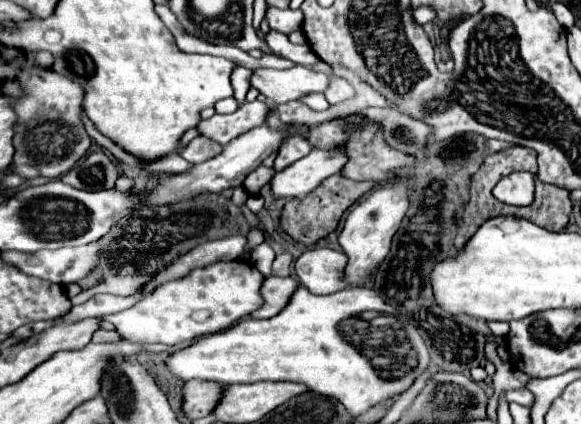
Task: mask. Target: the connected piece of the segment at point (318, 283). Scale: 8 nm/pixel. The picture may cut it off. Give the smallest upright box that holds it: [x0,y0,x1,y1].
[295,247,351,295]

